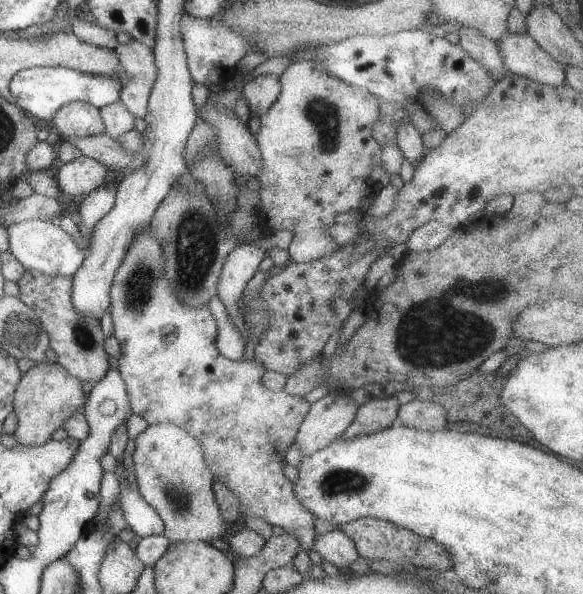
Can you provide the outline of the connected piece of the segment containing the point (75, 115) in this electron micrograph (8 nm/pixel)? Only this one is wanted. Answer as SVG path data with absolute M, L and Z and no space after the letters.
M81 101L62 104L50 122L60 139L67 137L88 137L104 132L99 109Z

